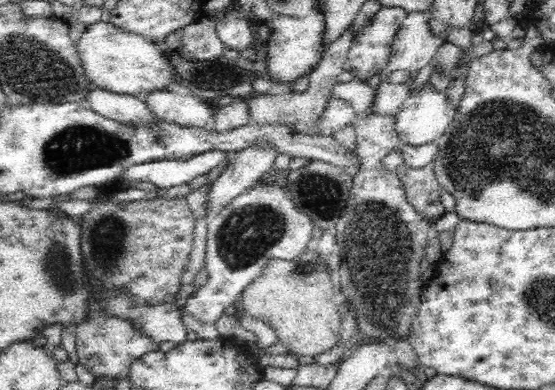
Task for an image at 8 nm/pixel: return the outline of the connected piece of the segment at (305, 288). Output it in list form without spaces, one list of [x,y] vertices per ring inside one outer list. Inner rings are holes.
[[[313,247],[294,261],[268,260],[262,273],[241,293],[240,299],[246,312],[263,321],[278,338],[279,343],[288,347],[290,354],[316,356],[328,351],[339,338],[342,316],[338,306],[332,302],[337,293],[332,285],[330,269],[322,258],[314,252]]]

